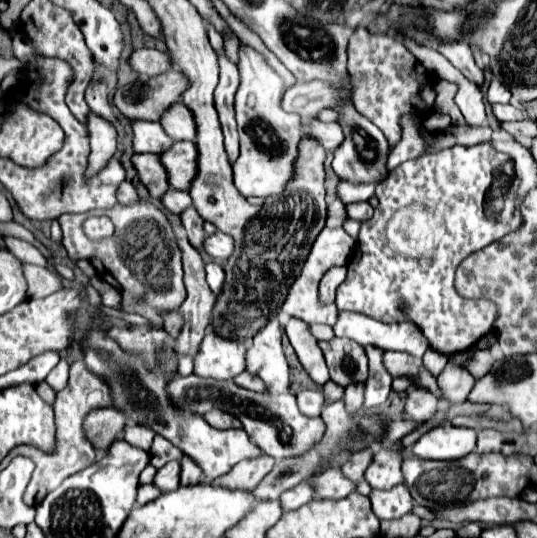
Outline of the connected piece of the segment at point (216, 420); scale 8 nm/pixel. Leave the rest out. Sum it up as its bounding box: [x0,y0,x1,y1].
[206,410,242,430]

